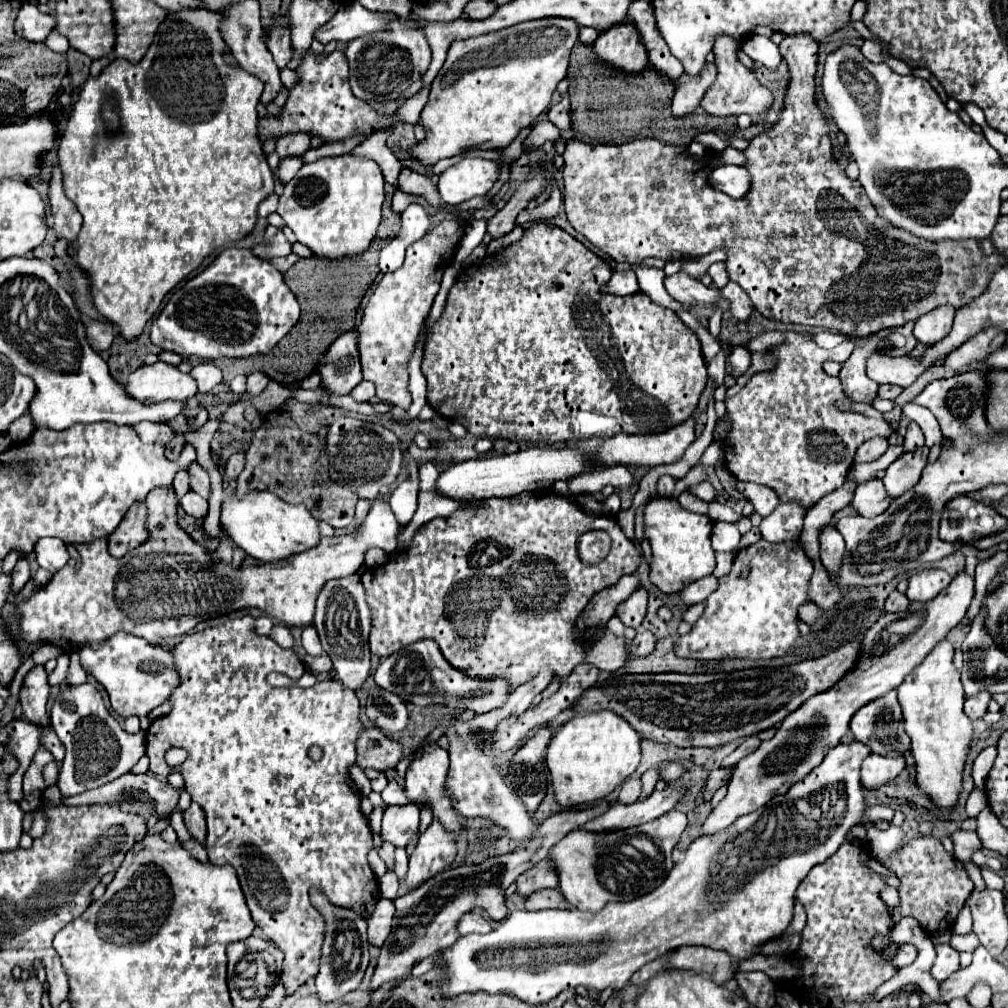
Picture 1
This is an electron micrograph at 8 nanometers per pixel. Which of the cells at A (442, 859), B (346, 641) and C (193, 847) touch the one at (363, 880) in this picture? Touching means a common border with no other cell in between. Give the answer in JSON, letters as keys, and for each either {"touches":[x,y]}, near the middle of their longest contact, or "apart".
{"A":"apart","B":{"touches":[345,685]},"C":{"touches":[206,852]}}

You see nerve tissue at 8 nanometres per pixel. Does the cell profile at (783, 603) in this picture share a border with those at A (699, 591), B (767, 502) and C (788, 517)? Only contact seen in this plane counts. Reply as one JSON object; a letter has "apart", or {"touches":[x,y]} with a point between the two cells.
{"A":{"touches":[714,591]},"B":"apart","C":{"touches":[778,542]}}

